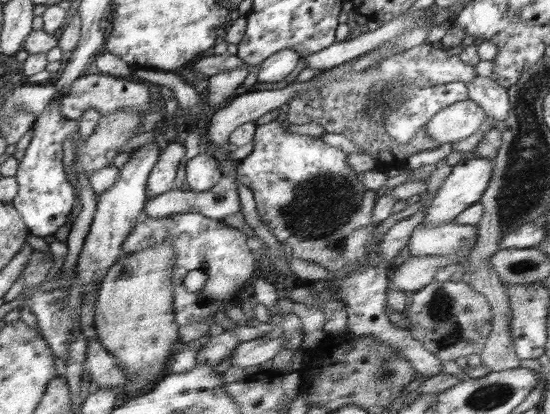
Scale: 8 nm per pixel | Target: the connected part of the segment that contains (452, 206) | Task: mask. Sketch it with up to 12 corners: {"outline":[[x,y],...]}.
{"outline":[[494,161],[453,167],[421,224],[453,222],[481,203]]}

